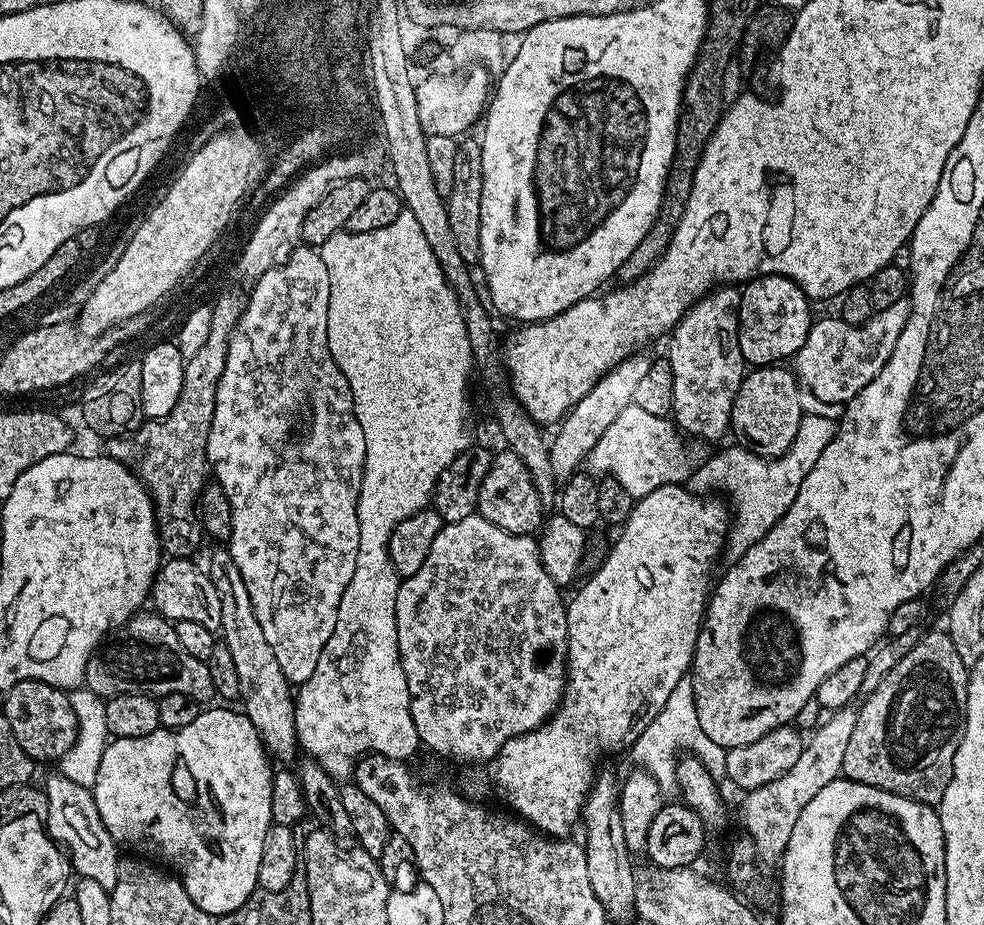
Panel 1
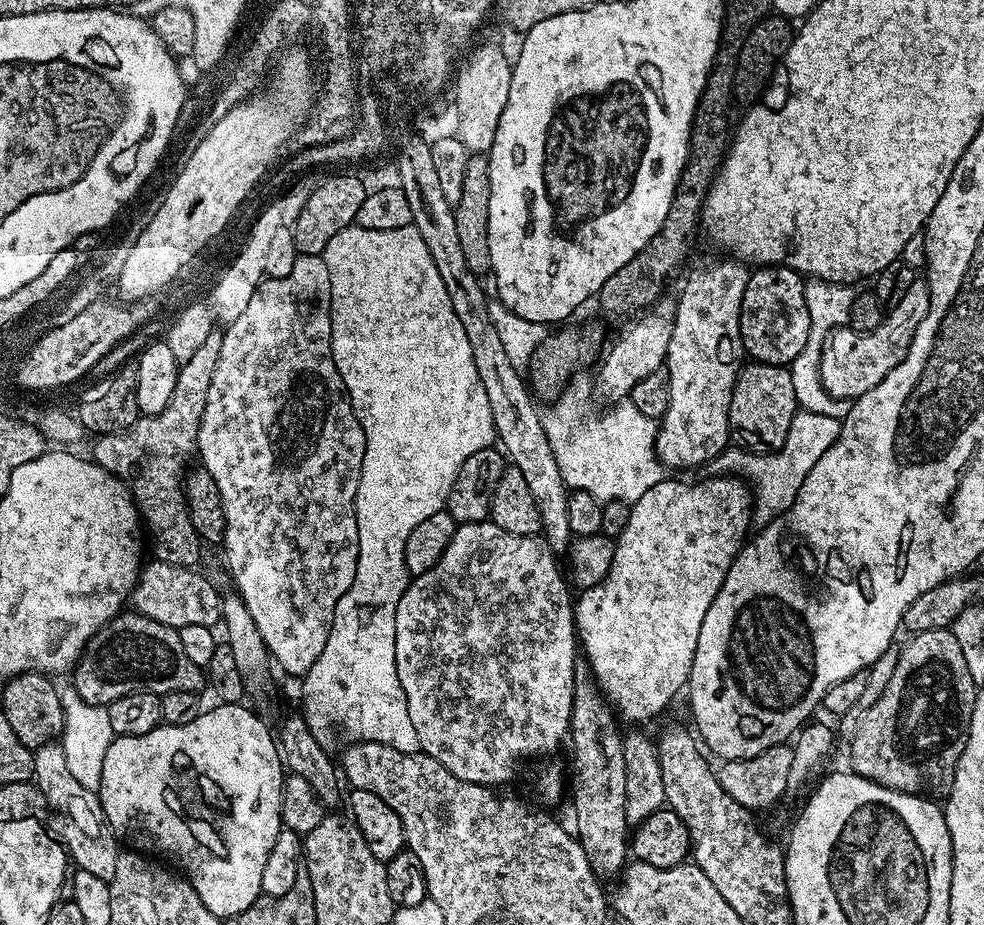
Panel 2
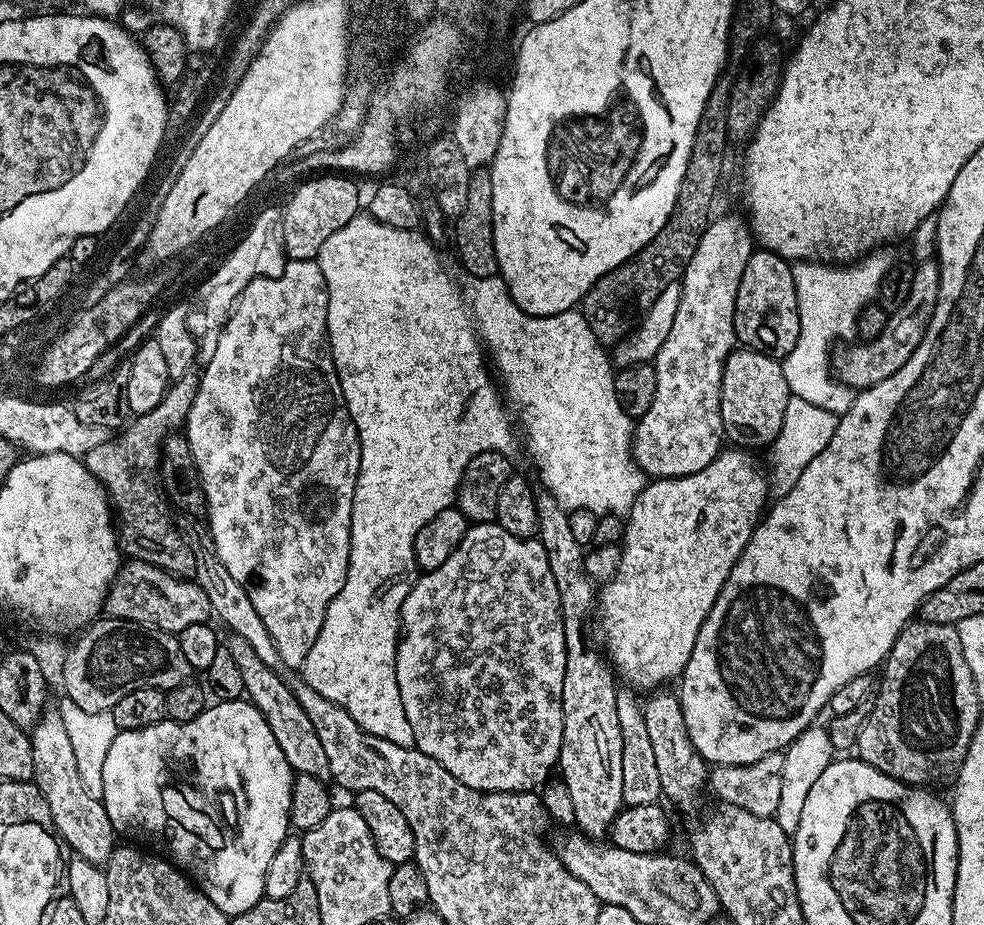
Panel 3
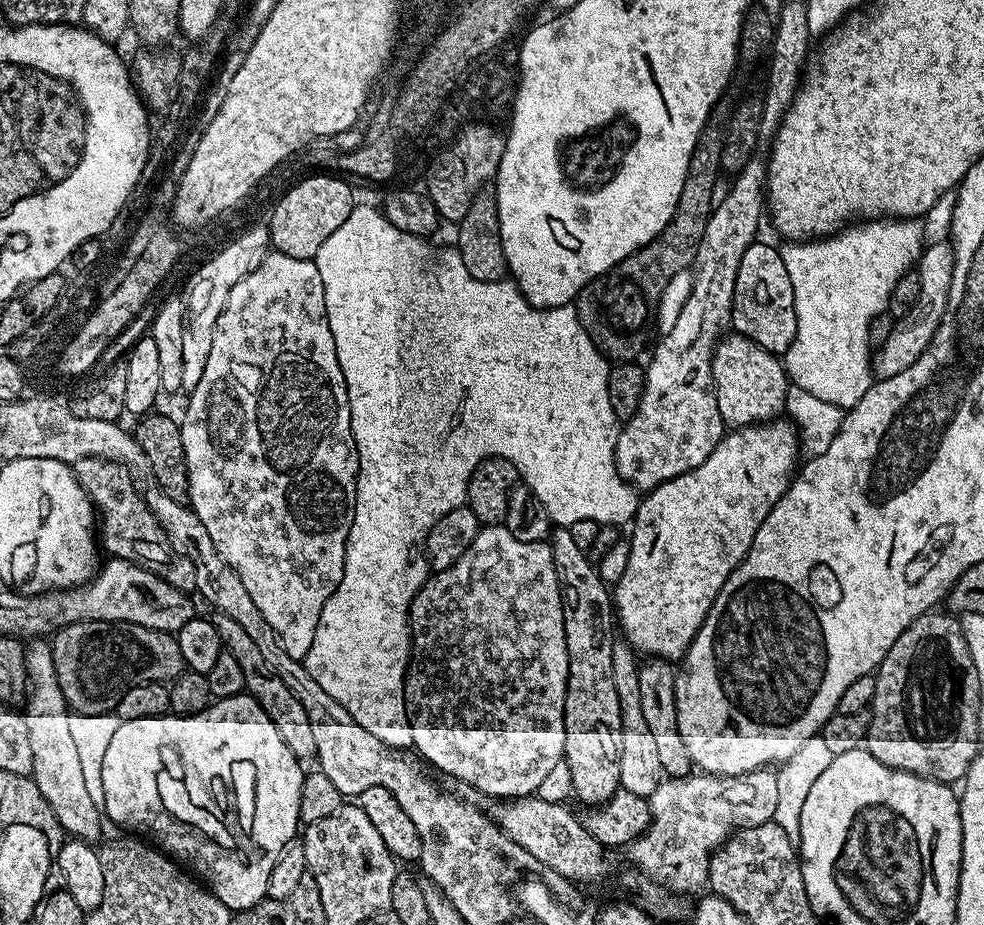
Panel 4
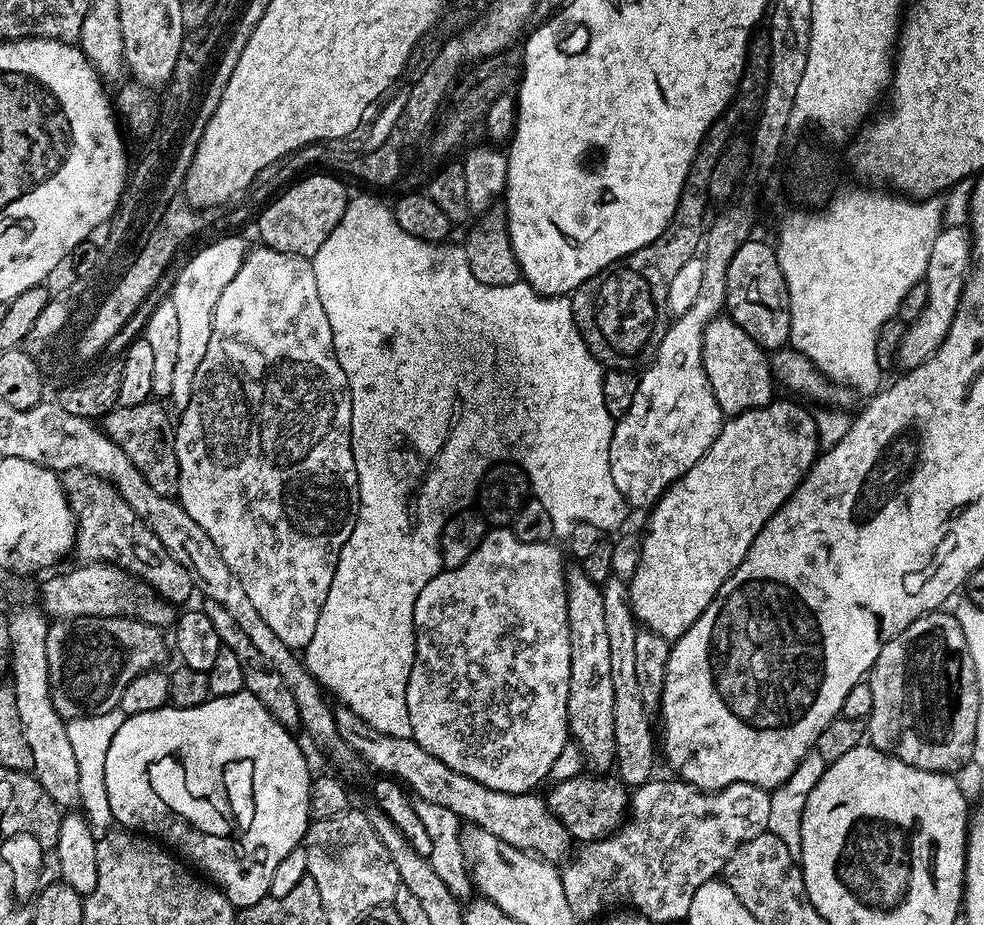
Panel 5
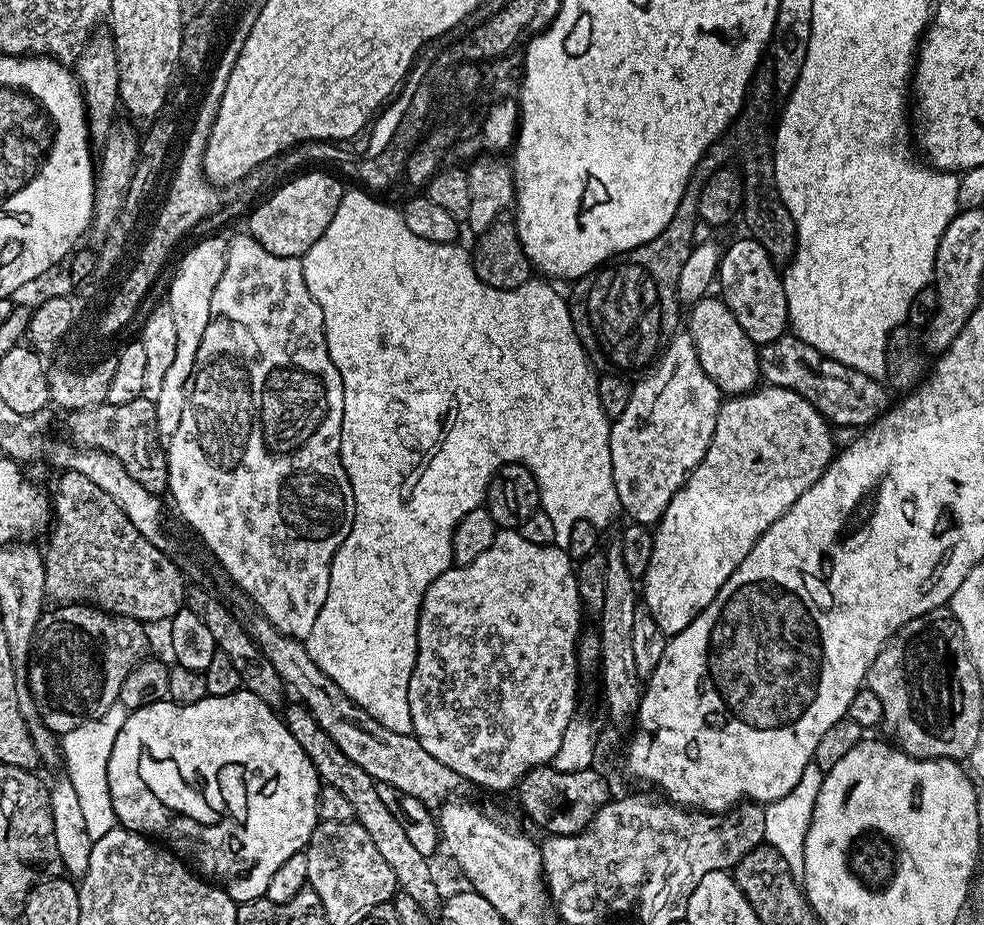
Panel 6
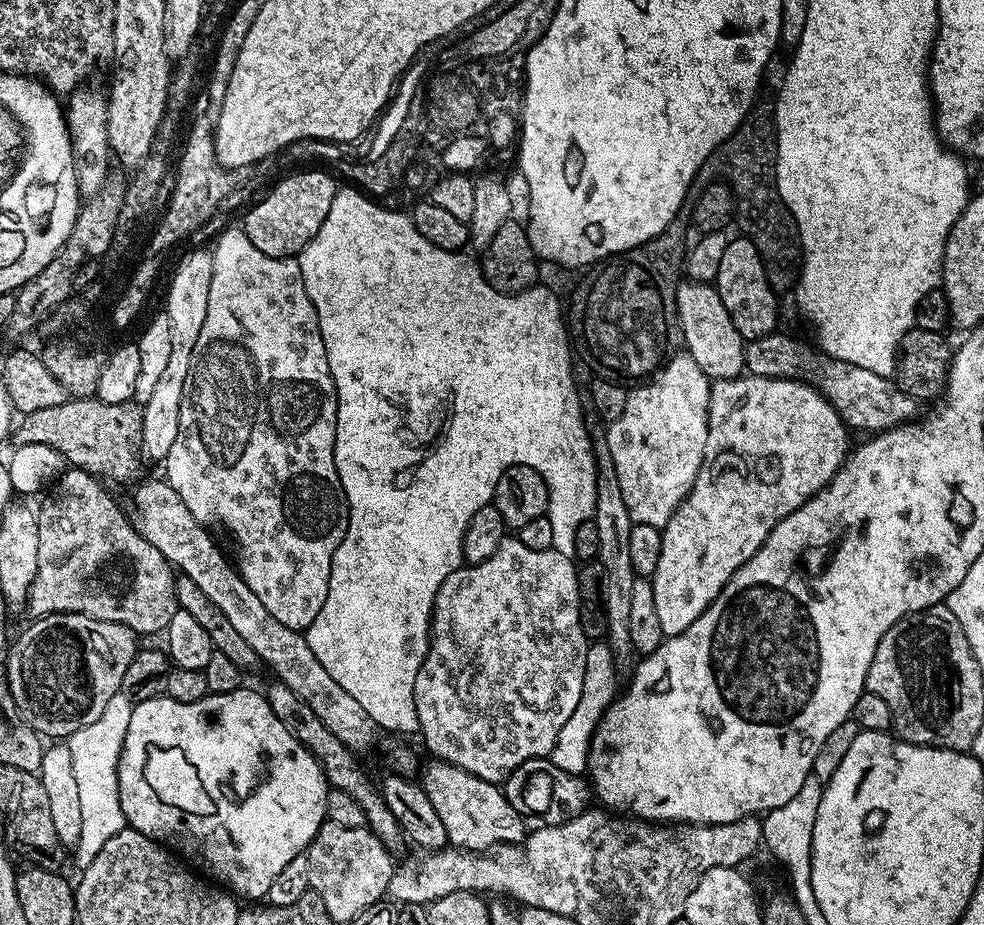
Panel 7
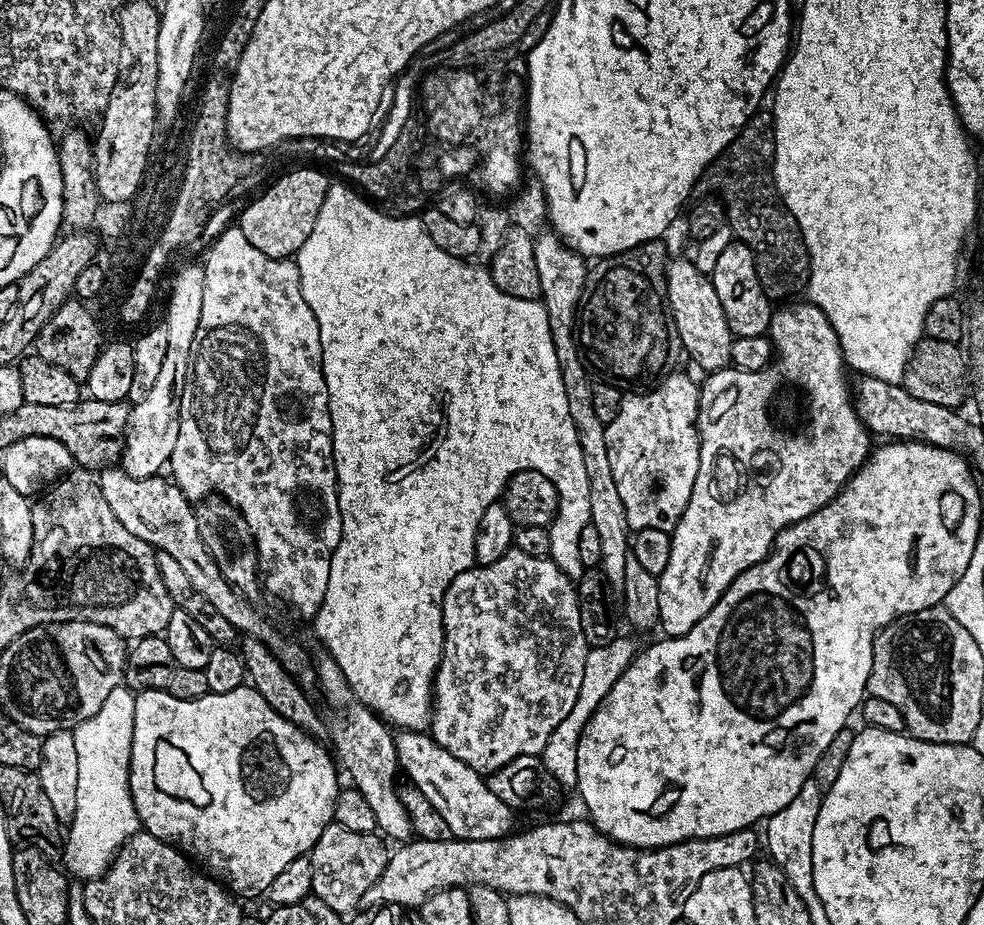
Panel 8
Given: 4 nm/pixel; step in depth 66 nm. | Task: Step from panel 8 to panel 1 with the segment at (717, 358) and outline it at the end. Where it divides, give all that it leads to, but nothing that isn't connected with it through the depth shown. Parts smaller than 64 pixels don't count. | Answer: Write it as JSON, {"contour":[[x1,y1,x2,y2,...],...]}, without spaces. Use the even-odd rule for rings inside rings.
{"contour":[[753,367,740,383,740,389,734,398,731,435,736,435,737,445,747,448,756,456,783,457,797,443,796,435,800,432,800,423,806,420,806,413,800,405,801,389,798,387,796,373,789,369,787,372,784,368,787,367]]}

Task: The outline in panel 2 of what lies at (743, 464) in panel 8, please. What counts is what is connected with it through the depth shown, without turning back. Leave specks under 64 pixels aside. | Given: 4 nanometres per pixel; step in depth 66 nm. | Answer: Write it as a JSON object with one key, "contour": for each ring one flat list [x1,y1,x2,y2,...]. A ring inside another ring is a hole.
{"contour":[[732,474,699,479,693,484,687,484,684,480,666,478,662,482,658,482,658,486,650,486,650,490,646,490,646,494,642,494,642,498,634,501,629,510,629,521,626,523,626,528,622,530,616,540,614,562,604,580,583,589,579,593,580,596,577,595,574,600,576,634,583,659,591,668,591,674,597,687,603,692,604,699,615,709,621,721,623,719,652,720,679,692,681,695,685,691,694,662,694,650,698,650,698,634,702,634,702,622,706,619,706,610,710,610,710,602,714,602,718,590,722,590,722,582,726,578,737,552,740,551,749,535,748,524,753,523,752,494,743,479]]}

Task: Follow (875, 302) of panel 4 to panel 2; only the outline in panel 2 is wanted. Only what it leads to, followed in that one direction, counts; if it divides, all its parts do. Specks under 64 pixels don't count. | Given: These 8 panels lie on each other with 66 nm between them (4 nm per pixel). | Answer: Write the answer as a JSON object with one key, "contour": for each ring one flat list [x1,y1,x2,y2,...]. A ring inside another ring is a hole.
{"contour":[[809,279,804,286,806,294,806,310,810,310,810,338,790,365,792,381,794,382,794,394,796,403,803,411,813,412,821,416,829,416,833,422,843,421,848,412,849,401,834,398,826,391,820,382,820,350,828,333,836,328,843,328,850,318,850,306,854,302,856,292,846,284,831,284,825,280]]}

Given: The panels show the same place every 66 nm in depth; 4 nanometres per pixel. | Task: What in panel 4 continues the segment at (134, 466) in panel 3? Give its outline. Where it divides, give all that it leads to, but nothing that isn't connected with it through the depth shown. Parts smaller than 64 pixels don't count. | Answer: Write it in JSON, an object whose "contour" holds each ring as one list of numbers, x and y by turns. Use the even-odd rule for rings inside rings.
{"contour":[[87,456,74,461,73,474,82,490,92,499,92,507,99,516,98,540,109,557,128,559,147,571,164,579,172,587,185,593,196,592,196,567,172,544,172,539,162,530,158,518,148,509,141,489,132,481,133,473,124,465,97,456]]}

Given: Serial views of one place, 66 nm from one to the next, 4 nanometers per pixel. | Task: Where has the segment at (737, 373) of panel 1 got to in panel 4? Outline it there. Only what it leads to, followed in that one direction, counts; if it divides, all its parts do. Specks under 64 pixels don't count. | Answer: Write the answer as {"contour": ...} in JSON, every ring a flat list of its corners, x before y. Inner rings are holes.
{"contour":[[757,150,733,180,736,181,732,189,715,201,706,222,706,234,702,234,696,255,690,298,686,298,678,322,659,337,660,345,653,350,652,361,646,364,642,402,638,402,638,410,634,410,631,418,623,421,620,430,616,469,637,490,651,490,670,478,678,478,678,474,694,470,694,466,706,462,714,446,726,435,712,388,712,355,732,322,734,282,738,266,742,266,742,254,757,243,760,215,766,212,768,156]]}

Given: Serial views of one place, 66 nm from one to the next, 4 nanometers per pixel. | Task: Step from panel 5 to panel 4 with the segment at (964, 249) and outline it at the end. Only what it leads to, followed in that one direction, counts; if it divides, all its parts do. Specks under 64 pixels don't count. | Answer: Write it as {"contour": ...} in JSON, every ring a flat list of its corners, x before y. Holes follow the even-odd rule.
{"contour":[[929,243,921,252,918,261,920,274,918,302,914,302,914,306,907,314,895,321,889,338,882,342,880,348,875,349,872,358,872,370,879,379,889,380,894,378,894,374,902,374,902,370,910,370,910,366,914,366,914,362,918,362,918,358,922,358,924,351,930,347,934,334,946,314,953,270,954,254,951,243]]}

